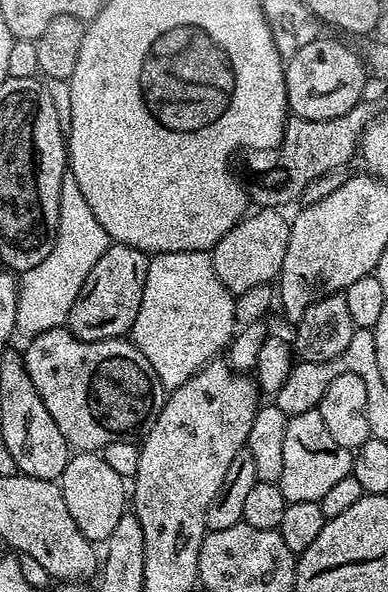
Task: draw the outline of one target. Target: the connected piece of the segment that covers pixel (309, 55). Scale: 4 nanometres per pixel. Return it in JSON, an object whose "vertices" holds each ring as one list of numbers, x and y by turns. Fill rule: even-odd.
{"vertices":[[318,37,311,41,311,45,303,45,299,53,288,56,285,63,285,88,287,89,287,101,289,111,304,119,330,119,331,117,343,117,356,103,362,102,365,91,365,79,367,80,367,67,362,56,357,55,345,43,337,39,325,39]]}

